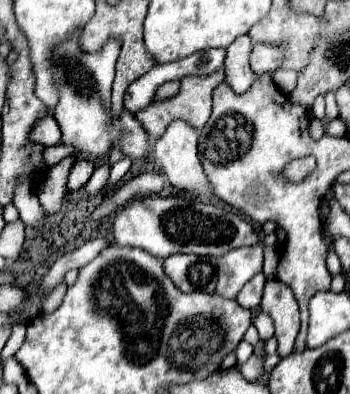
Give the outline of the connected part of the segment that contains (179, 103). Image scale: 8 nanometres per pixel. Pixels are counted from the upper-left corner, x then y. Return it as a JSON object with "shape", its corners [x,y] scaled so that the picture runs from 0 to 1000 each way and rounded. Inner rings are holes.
{"shape":[[[629,173],[623,183],[600,188],[600,193],[526,193],[520,198],[520,218],[514,234],[491,249],[474,254],[446,254],[429,269],[417,269],[411,279],[389,284],[389,305],[417,325],[417,340],[429,345],[429,355],[451,355],[451,345],[463,345],[463,335],[480,325],[486,310],[497,305],[526,305],[537,310],[549,325],[577,330],[577,320],[594,310],[600,284],[606,284],[606,234],[623,213],[640,208],[640,173]]]}

